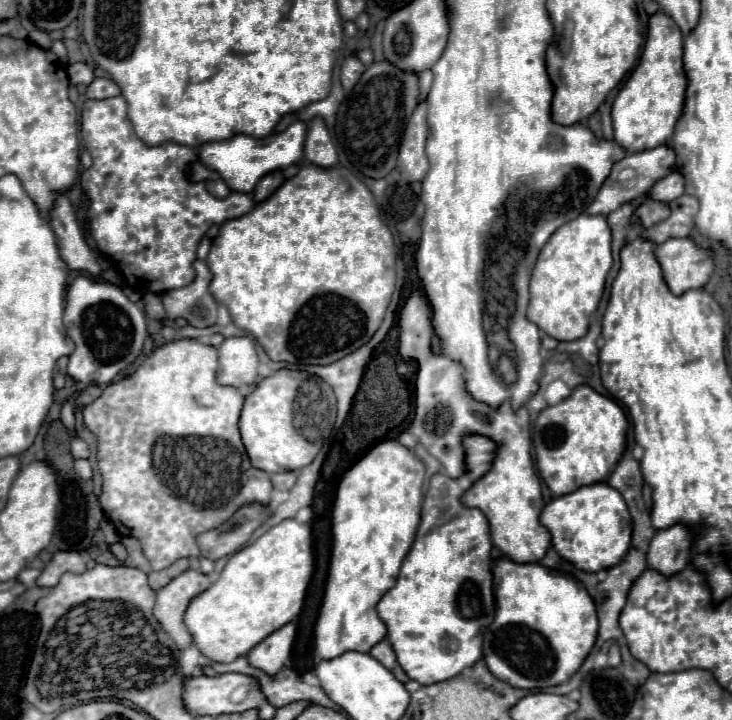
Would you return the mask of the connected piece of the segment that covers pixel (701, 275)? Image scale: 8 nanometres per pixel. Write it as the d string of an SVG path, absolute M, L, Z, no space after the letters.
M688 237L656 245L654 255L662 267L664 281L674 295L682 295L690 289L702 289L714 271L708 251L694 245Z

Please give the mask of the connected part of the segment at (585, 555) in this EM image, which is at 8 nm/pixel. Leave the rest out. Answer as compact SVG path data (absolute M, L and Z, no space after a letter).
M608 483L586 485L570 495L556 497L544 507L540 523L550 531L552 547L558 551L558 555L586 573L596 573L618 565L630 549L630 513L622 495Z

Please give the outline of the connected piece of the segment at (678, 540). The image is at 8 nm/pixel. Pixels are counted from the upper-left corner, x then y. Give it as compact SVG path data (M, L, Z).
M684 525L662 529L654 535L648 549L648 569L666 577L680 573L688 565L694 533Z

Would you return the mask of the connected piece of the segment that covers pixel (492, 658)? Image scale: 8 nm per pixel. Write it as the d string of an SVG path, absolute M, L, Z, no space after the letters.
M502 557L494 563L496 617L484 631L484 661L494 677L518 689L546 689L568 681L596 643L596 605L574 579L554 573L540 563L514 563Z

